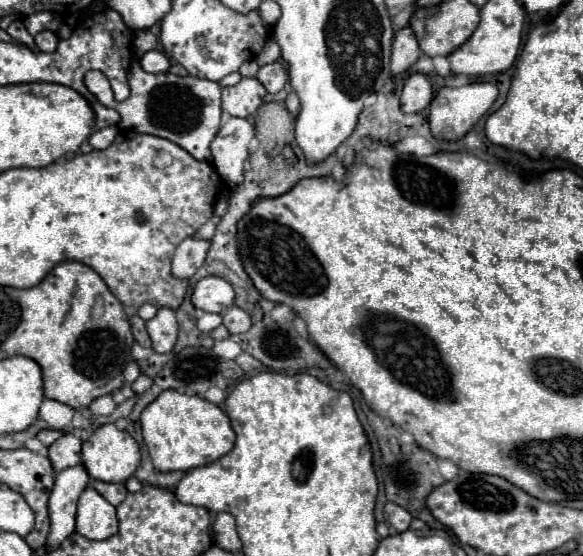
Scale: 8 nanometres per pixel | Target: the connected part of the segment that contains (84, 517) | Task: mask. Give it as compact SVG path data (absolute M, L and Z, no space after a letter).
M85 488L77 502L77 534L89 540L107 540L119 532L115 506L111 506L97 490Z

